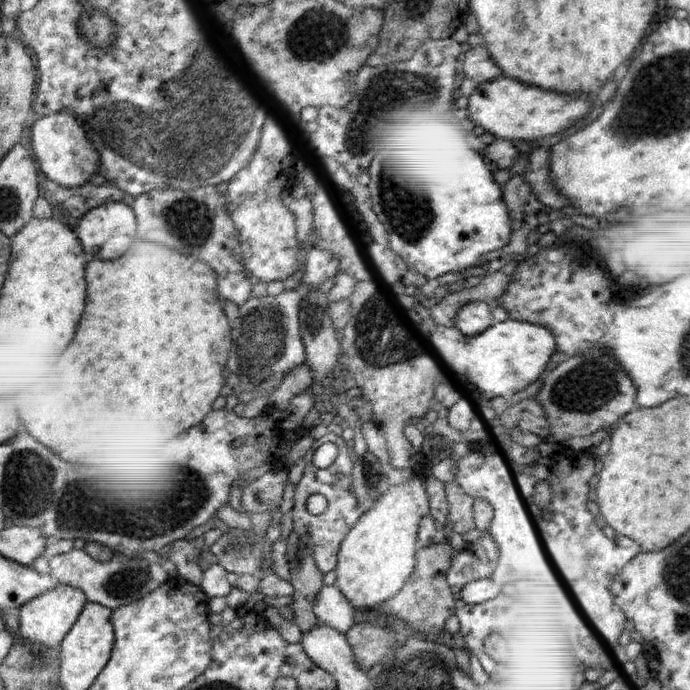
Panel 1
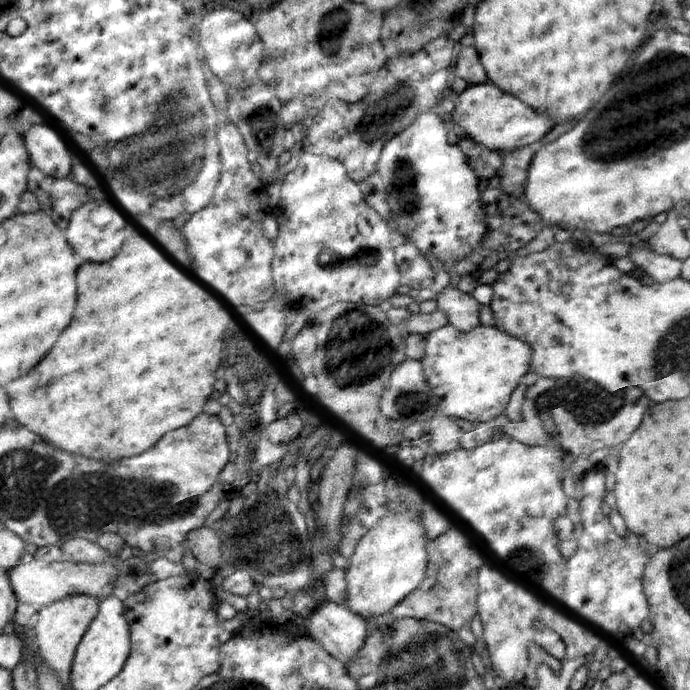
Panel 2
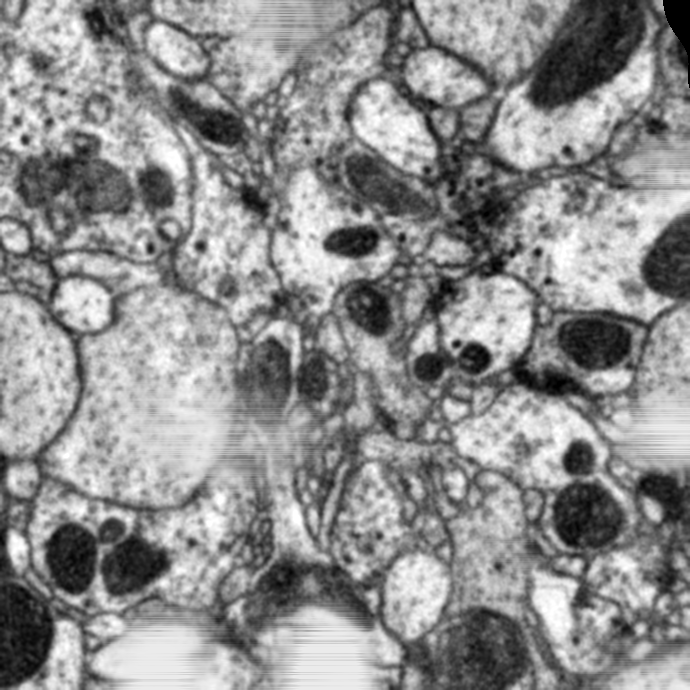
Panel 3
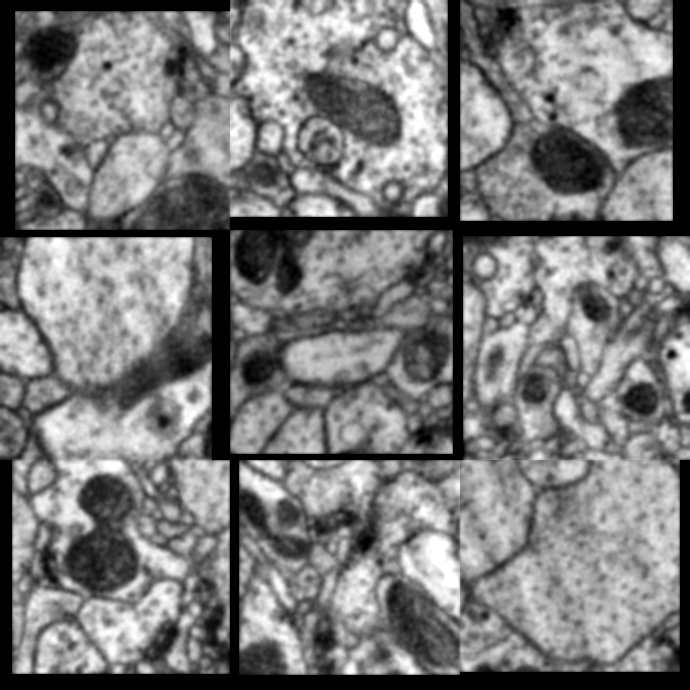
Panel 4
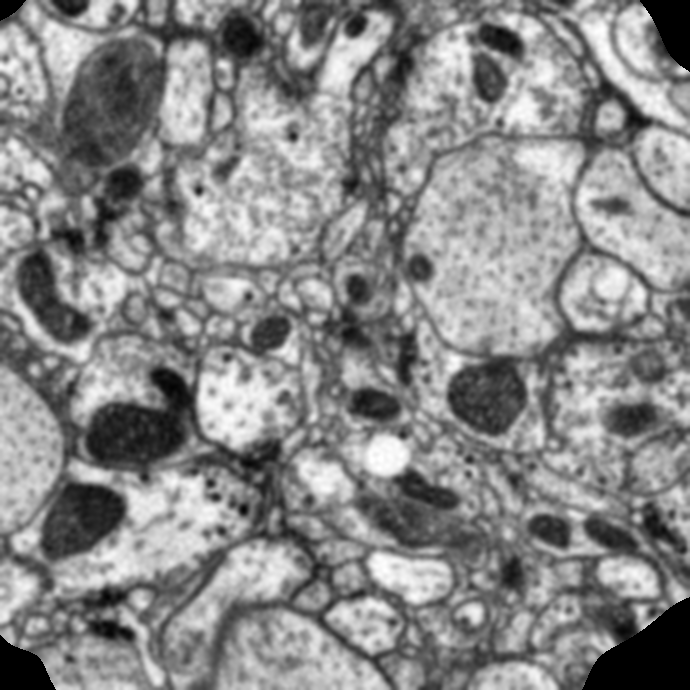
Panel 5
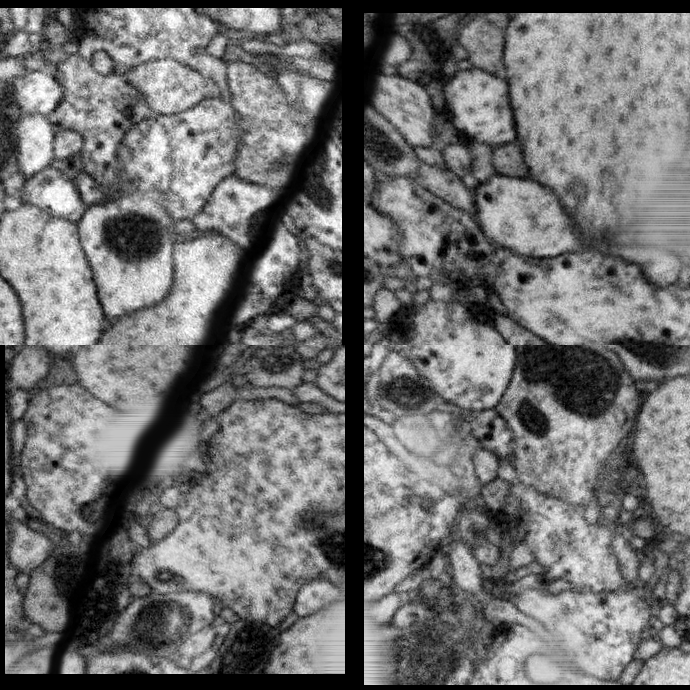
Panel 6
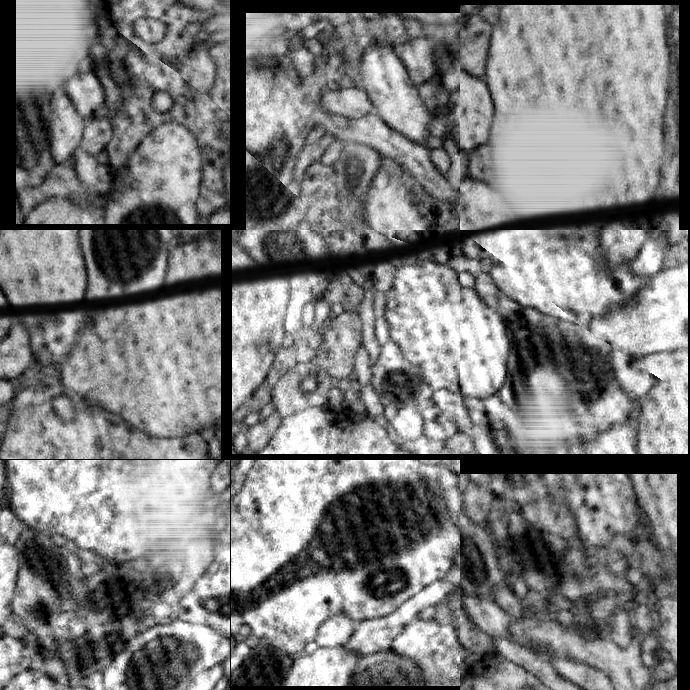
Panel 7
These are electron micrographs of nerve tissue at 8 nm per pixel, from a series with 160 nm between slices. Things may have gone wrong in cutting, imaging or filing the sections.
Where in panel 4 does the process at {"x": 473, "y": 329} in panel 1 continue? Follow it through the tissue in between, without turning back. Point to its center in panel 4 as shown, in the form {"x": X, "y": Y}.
{"x": 684, "y": 271}

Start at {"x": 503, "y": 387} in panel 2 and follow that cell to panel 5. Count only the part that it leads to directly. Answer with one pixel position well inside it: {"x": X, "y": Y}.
{"x": 244, "y": 403}

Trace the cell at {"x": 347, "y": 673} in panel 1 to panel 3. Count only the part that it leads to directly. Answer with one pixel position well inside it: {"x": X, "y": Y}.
{"x": 301, "y": 586}

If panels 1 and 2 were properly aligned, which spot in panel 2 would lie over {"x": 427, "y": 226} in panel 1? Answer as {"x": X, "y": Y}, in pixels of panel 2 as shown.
{"x": 424, "y": 228}

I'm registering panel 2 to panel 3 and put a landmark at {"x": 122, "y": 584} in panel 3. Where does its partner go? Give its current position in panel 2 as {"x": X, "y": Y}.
{"x": 63, "y": 520}

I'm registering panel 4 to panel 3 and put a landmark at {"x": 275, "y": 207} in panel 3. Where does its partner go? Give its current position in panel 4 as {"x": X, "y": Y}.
{"x": 320, "y": 639}

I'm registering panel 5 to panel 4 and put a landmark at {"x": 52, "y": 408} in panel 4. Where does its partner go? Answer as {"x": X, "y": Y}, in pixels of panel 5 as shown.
{"x": 290, "y": 593}

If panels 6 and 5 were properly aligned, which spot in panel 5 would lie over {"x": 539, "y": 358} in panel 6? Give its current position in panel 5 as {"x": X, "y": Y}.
{"x": 182, "y": 431}

